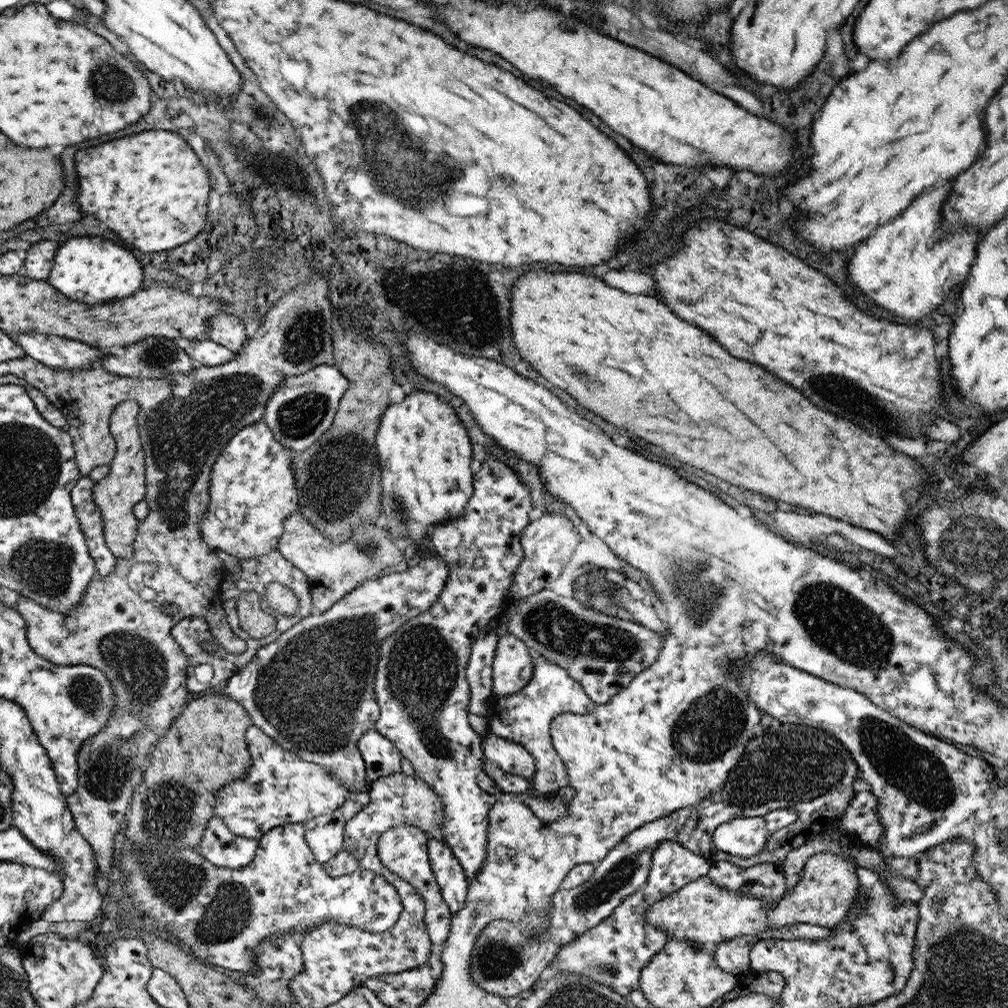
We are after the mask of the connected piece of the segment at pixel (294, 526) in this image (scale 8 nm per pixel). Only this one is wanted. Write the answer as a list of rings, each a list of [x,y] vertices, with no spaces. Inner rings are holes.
[[[298,511],[284,520],[283,529],[276,551],[307,577],[310,583],[310,614],[313,616],[327,611],[333,603],[364,583],[364,580],[373,580],[375,576],[393,572],[391,568],[401,561],[401,552],[405,548],[403,542],[391,541],[385,526],[378,527],[370,520],[359,522],[343,543],[331,543],[321,536]]]

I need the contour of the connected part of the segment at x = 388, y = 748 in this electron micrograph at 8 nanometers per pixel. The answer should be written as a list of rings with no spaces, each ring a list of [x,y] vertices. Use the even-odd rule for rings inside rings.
[[[375,728],[361,736],[360,756],[365,756],[364,780],[375,780],[401,773],[401,756],[388,738],[377,733]]]

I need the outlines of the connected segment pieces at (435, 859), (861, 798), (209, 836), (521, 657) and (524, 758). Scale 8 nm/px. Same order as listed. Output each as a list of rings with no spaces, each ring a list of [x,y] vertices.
[[[428,839],[429,860],[433,877],[439,885],[440,895],[451,912],[461,910],[468,892],[469,881],[461,869],[460,862],[453,856],[451,849],[444,841]]]
[[[859,777],[853,779],[851,789],[853,798],[836,822],[844,832],[854,834],[862,844],[875,846],[878,836],[882,833],[882,826],[876,815],[877,799],[873,797],[869,785]]]
[[[213,816],[204,827],[198,851],[209,863],[227,869],[243,868],[256,856],[255,839],[235,836],[225,823]]]
[[[511,634],[499,637],[492,658],[492,697],[520,691],[532,678],[528,645]]]
[[[485,732],[481,749],[487,761],[493,762],[501,771],[529,779],[535,772],[535,762],[521,745]]]

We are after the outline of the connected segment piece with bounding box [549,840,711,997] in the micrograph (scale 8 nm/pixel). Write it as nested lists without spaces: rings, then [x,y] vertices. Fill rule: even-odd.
[[[662,840],[657,843],[651,855],[651,866],[644,886],[625,897],[619,906],[613,908],[607,919],[561,945],[549,965],[555,966],[558,972],[578,974],[593,982],[610,986],[623,997],[636,991],[641,970],[668,942],[668,936],[657,931],[649,924],[649,920],[646,920],[646,912],[652,904],[672,892],[679,891],[684,884],[707,875],[710,867],[710,862],[704,857],[694,854],[677,841]]]

